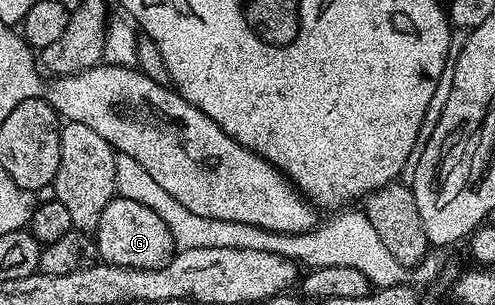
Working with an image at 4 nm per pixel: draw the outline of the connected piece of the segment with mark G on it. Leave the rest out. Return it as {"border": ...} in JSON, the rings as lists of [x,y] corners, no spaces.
{"border":[[[119,195],[106,203],[106,207],[102,207],[102,219],[98,219],[94,236],[99,260],[106,265],[161,269],[166,267],[166,263],[170,263],[170,259],[178,252],[174,235],[170,235],[170,227],[162,223],[158,214],[150,211],[150,207],[142,207],[142,203],[134,203],[134,199]]]}

